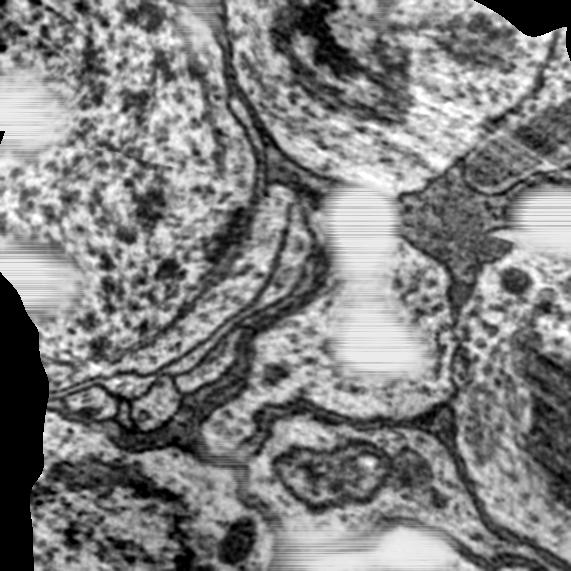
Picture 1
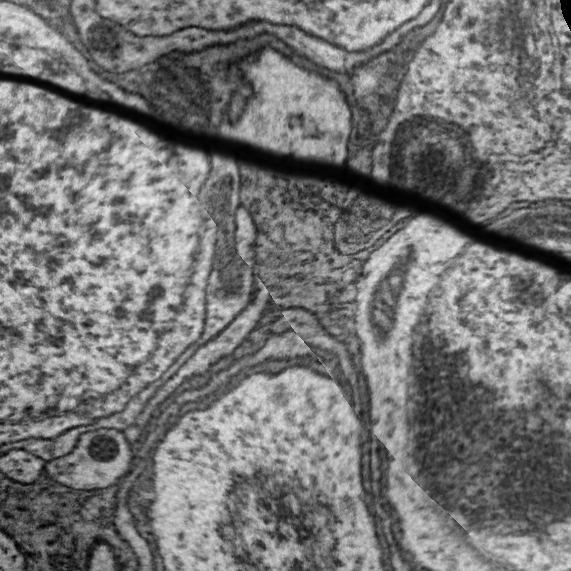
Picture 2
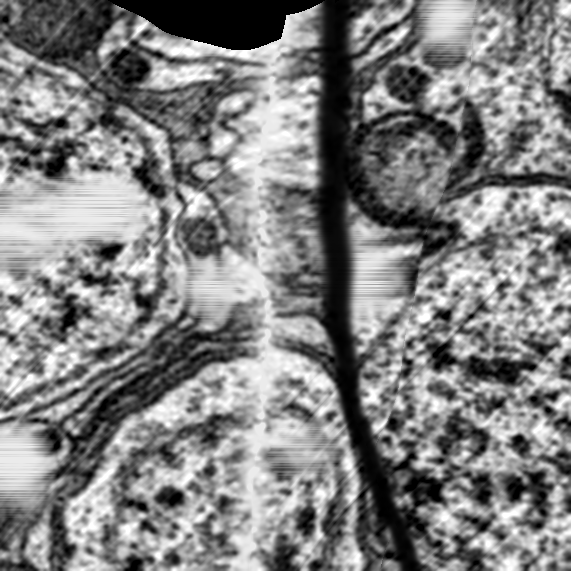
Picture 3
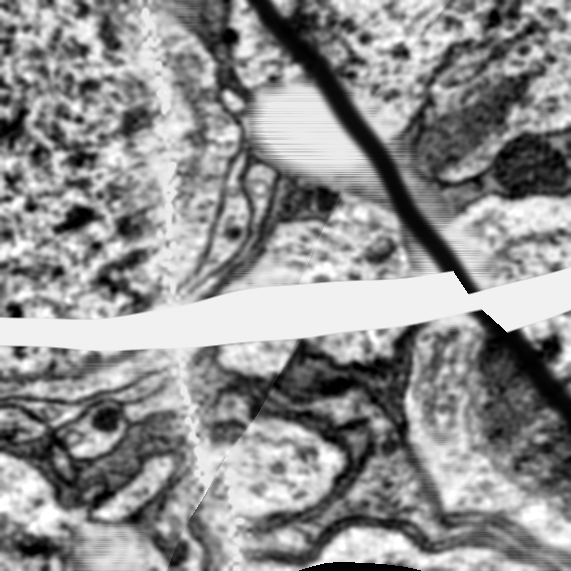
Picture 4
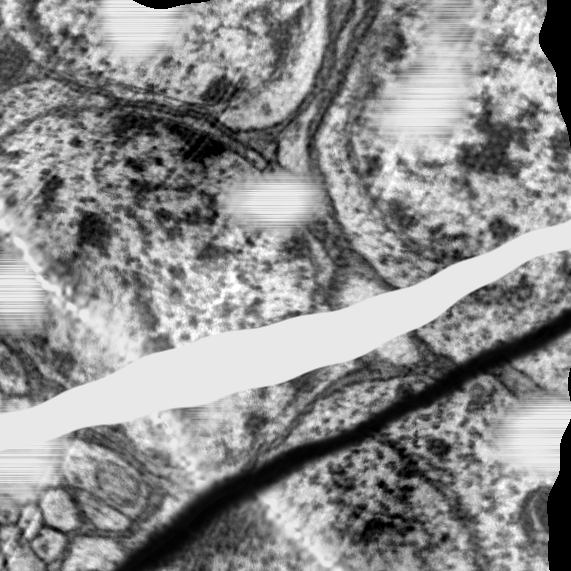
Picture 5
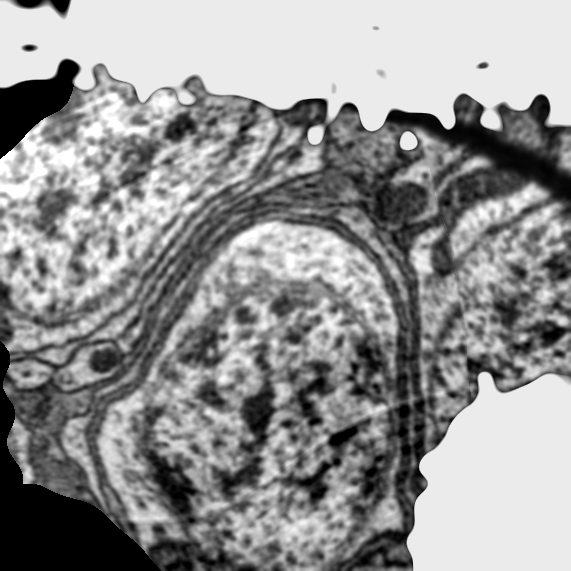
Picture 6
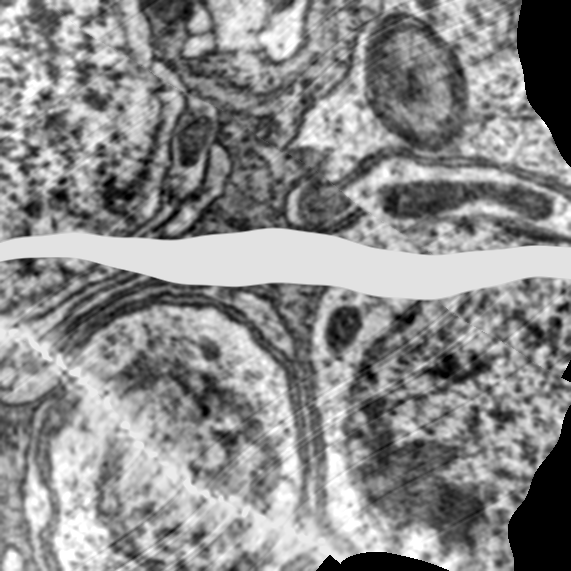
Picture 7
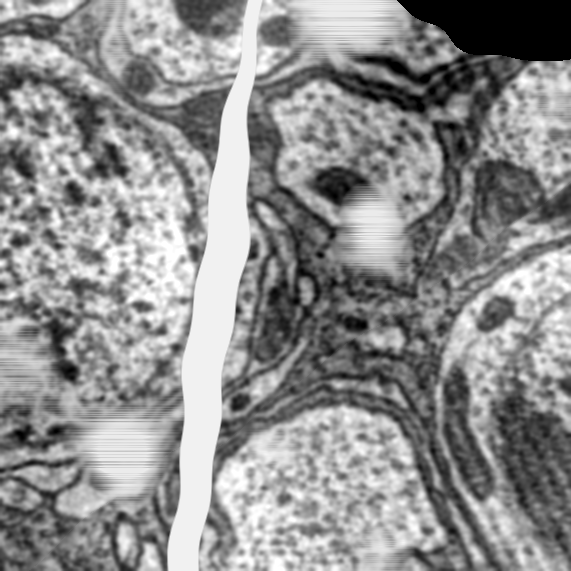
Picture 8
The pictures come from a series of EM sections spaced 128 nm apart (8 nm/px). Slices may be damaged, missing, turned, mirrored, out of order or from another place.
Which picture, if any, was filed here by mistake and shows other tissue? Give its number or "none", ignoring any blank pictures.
5

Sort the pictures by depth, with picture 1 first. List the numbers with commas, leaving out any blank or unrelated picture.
1, 4, 8, 2, 7, 3, 6

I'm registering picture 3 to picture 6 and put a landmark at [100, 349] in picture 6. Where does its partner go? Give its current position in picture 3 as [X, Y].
[37, 428]

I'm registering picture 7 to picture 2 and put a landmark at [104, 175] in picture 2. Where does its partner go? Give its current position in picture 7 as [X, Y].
[80, 68]

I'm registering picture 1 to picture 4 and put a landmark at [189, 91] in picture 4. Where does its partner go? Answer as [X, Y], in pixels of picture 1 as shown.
[212, 95]

